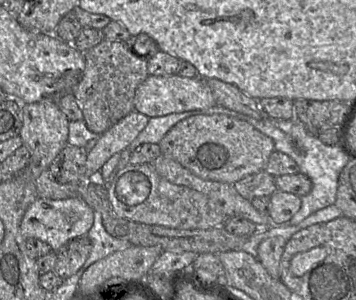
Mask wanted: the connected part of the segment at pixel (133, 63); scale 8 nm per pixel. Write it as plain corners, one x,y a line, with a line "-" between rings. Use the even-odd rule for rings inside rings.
107,39
86,51
84,58
85,70
73,95
81,105
87,128
101,135
134,111
136,91
149,76
147,61
136,56
126,42

